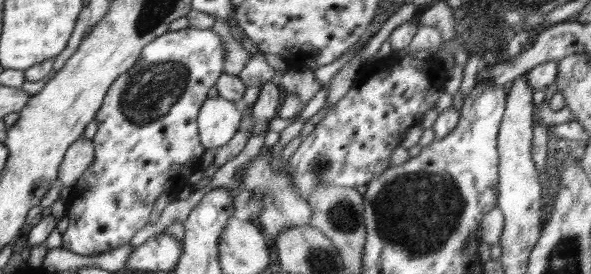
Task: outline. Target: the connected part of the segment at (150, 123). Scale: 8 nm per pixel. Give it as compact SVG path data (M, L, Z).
M184 28L178 31L167 31L165 34L159 35L155 40L145 45L142 50L141 56L138 58L137 64L133 68L127 70L125 74L118 77L117 80L109 89L109 93L105 96L102 102L102 108L98 111L94 121L97 124L97 132L91 139L95 148L95 159L89 165L89 168L83 171L83 174L77 179L77 182L68 189L65 193L66 216L69 218L69 224L66 232L62 234L62 247L75 254L88 257L101 253L106 253L108 250L117 249L118 246L127 245L128 242L134 237L136 232L139 232L145 224L149 223L151 210L155 204L155 200L159 198L159 194L163 192L171 192L177 198L180 190L187 184L190 184L199 175L204 174L201 165L201 156L205 152L205 146L201 144L198 132L197 117L199 109L203 102L207 100L208 91L211 87L216 85L217 79L224 73L223 72L223 57L227 48L223 46L223 40L219 38L215 30L207 29L201 30L196 28Z

